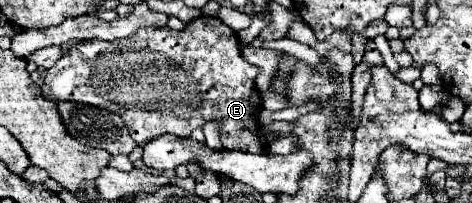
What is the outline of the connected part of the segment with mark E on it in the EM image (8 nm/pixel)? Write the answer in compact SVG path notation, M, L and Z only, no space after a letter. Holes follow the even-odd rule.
M200 16L198 20L186 24L186 28L180 32L170 30L168 26L140 28L132 36L112 42L96 40L96 38L74 42L68 48L68 52L50 70L46 70L42 96L54 102L80 102L80 104L92 104L98 108L112 110L114 114L122 116L122 120L130 130L130 136L136 140L138 146L146 146L146 142L162 134L176 134L180 138L186 138L192 134L194 128L200 128L206 122L214 120L220 124L220 140L226 150L264 154L266 144L262 142L262 138L256 136L258 112L262 108L260 92L254 86L256 74L258 68L240 56L236 32L226 24L222 24L218 18ZM174 46L178 46L180 56L176 56ZM144 72L146 74L160 72L160 78L142 78L140 74Z

